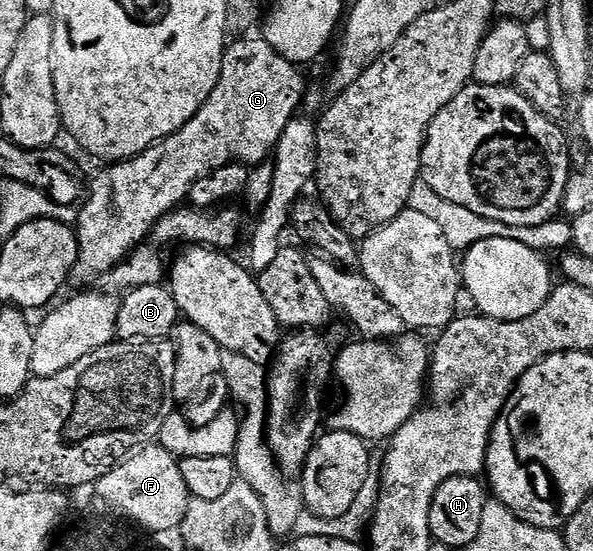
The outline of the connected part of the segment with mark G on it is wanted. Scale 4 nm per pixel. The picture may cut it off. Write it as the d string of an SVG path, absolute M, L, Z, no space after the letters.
M263 38L257 40L237 40L225 49L221 63L221 77L215 90L207 98L204 106L175 134L166 140L153 144L143 154L131 160L110 163L93 180L93 193L84 201L89 213L75 223L75 231L80 237L77 242L77 261L73 267L72 283L93 286L97 279L108 277L109 273L122 263L134 250L142 247L145 240L156 229L158 222L170 212L182 207L189 199L191 186L207 174L225 168L228 164L254 166L272 157L277 143L287 130L287 126L298 115L297 107L302 107L307 86L301 77L302 69L283 58Z

